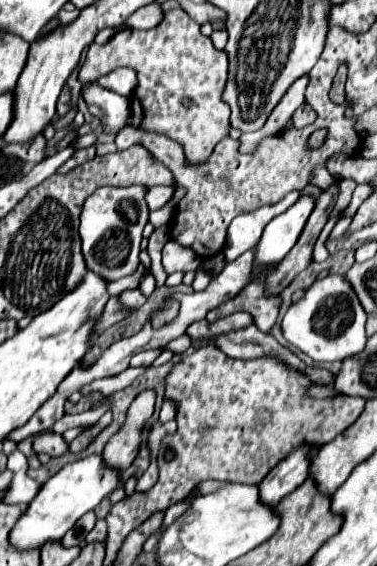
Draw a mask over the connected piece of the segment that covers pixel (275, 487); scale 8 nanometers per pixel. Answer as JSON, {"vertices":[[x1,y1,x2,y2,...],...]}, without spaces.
{"vertices":[[298,447,294,453,290,453,284,461,280,461,266,481,258,483,260,489,260,501,266,507,276,507,286,495,290,495,294,489,298,489,306,477,308,477,308,465,310,459,306,457,308,447]]}

